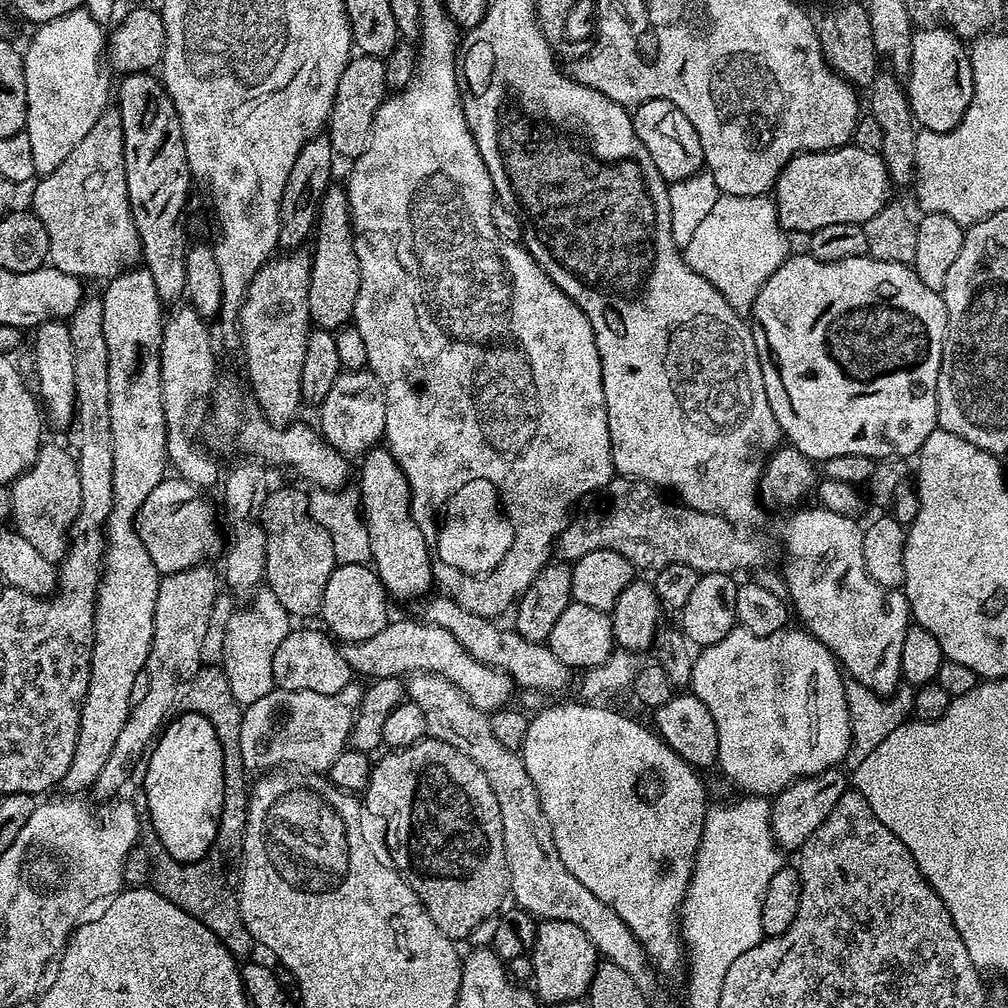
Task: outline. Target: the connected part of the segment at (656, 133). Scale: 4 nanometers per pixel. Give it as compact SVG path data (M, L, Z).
M647 100L635 105L631 113L634 134L646 146L646 154L650 154L650 162L658 166L658 174L666 181L685 180L695 176L704 168L702 142L698 142L698 130L690 126L690 118L674 106L669 100Z

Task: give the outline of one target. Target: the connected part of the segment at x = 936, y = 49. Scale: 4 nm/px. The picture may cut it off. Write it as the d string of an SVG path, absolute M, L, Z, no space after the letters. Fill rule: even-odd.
M917 27L912 33L912 62L906 77L906 91L912 117L920 128L949 132L960 125L972 101L972 61L961 37L950 28L935 27Z

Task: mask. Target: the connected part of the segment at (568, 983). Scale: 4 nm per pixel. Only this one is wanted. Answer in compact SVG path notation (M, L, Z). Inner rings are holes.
M540 920L530 955L533 962L531 983L543 1003L545 1000L548 1004L567 1006L572 1000L583 1001L587 997L590 982L596 977L598 953L582 926L561 920Z

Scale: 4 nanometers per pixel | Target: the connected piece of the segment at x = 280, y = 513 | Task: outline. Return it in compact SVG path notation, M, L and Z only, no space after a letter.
M273 487L264 499L260 511L260 523L266 534L266 558L264 559L264 580L274 598L282 602L289 617L319 617L322 594L326 594L326 582L336 568L336 555L332 533L312 517L308 509L310 496L300 488Z

